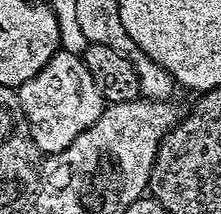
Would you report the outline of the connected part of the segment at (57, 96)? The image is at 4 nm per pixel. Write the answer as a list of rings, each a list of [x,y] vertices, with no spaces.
[[[63,49],[58,50],[39,73],[30,77],[30,81],[20,84],[18,94],[24,116],[28,118],[32,140],[45,156],[66,149],[70,141],[98,121],[106,106],[106,100],[100,95],[98,86],[94,85],[83,58]]]

